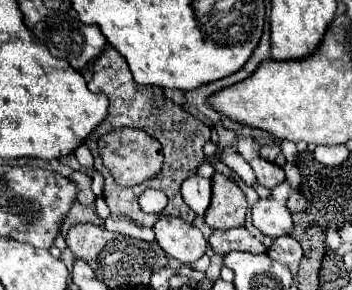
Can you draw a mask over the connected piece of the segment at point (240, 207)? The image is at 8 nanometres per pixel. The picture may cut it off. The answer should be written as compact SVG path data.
M219 173L213 175L213 197L205 213L205 223L211 229L233 229L245 223L247 201L233 179Z

